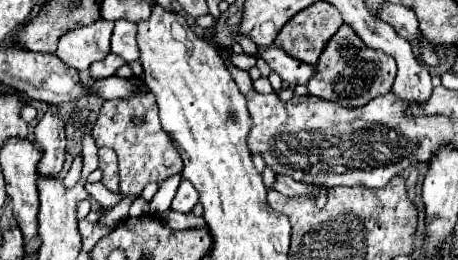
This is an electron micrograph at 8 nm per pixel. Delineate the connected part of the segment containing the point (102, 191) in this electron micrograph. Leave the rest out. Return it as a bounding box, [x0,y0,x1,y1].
[86,183,124,209]

